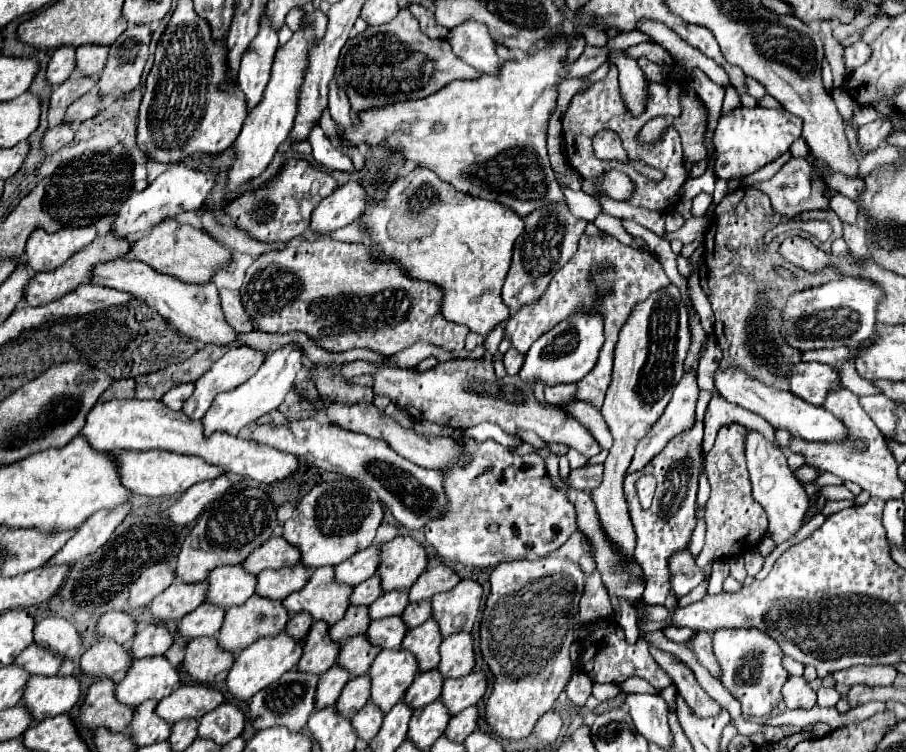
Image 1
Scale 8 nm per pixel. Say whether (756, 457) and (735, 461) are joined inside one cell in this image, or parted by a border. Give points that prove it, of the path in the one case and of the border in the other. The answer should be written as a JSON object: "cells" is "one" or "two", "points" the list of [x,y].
{"cells":"two","points":[[748,430],[747,439],[745,440],[747,468],[753,488],[753,498],[761,504],[768,518],[766,535]]}

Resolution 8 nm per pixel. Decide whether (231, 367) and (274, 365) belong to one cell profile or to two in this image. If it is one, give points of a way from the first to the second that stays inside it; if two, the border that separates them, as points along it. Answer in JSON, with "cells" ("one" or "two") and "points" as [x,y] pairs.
{"cells":"two","points":[[202,420],[219,394],[234,390],[237,386],[241,386],[241,384],[249,380],[261,367],[261,364],[265,362],[265,358],[269,354]]}

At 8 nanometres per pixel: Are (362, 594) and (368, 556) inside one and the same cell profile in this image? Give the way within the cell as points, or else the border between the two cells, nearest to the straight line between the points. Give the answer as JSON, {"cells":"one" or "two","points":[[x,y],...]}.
{"cells":"two","points":[[353,587],[357,586],[357,584],[361,584],[361,582],[365,582],[365,580],[368,580],[369,578],[371,578],[371,576],[376,575]]}

